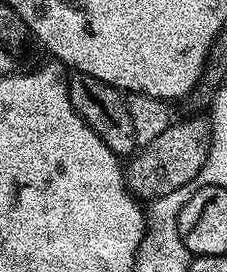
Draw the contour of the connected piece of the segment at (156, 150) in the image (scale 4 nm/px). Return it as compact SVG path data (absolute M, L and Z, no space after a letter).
M210 117L187 118L184 122L172 121L170 128L161 132L157 140L139 146L135 153L130 155L125 166L127 189L140 200L152 200L176 191L181 185L187 185L189 180L193 180L201 172L209 154L210 140Z

